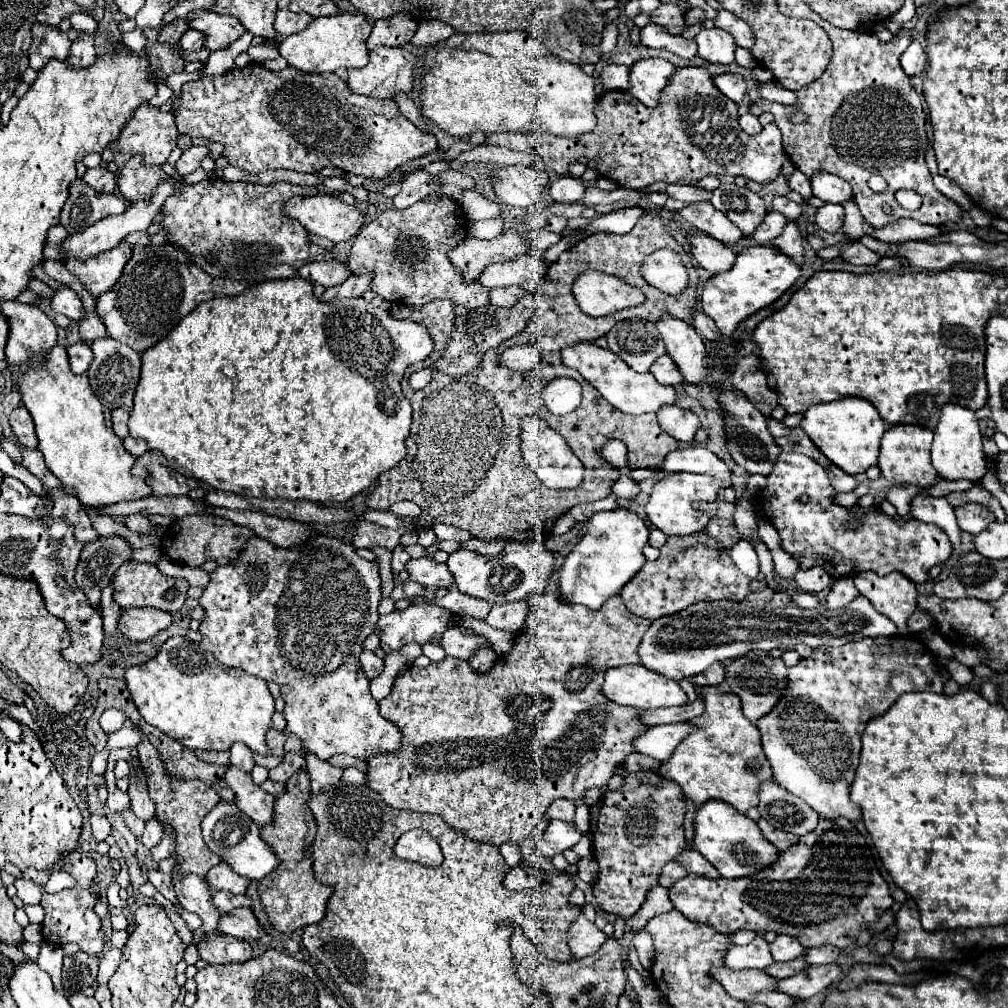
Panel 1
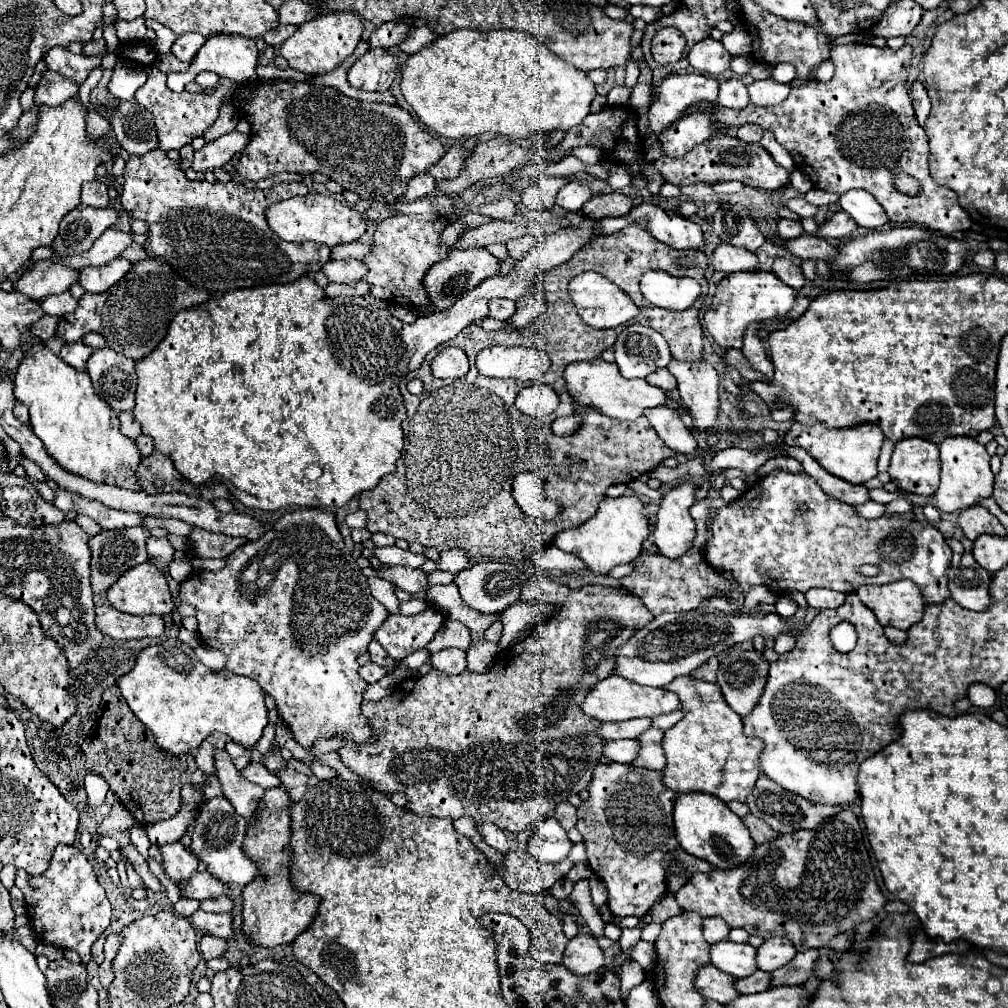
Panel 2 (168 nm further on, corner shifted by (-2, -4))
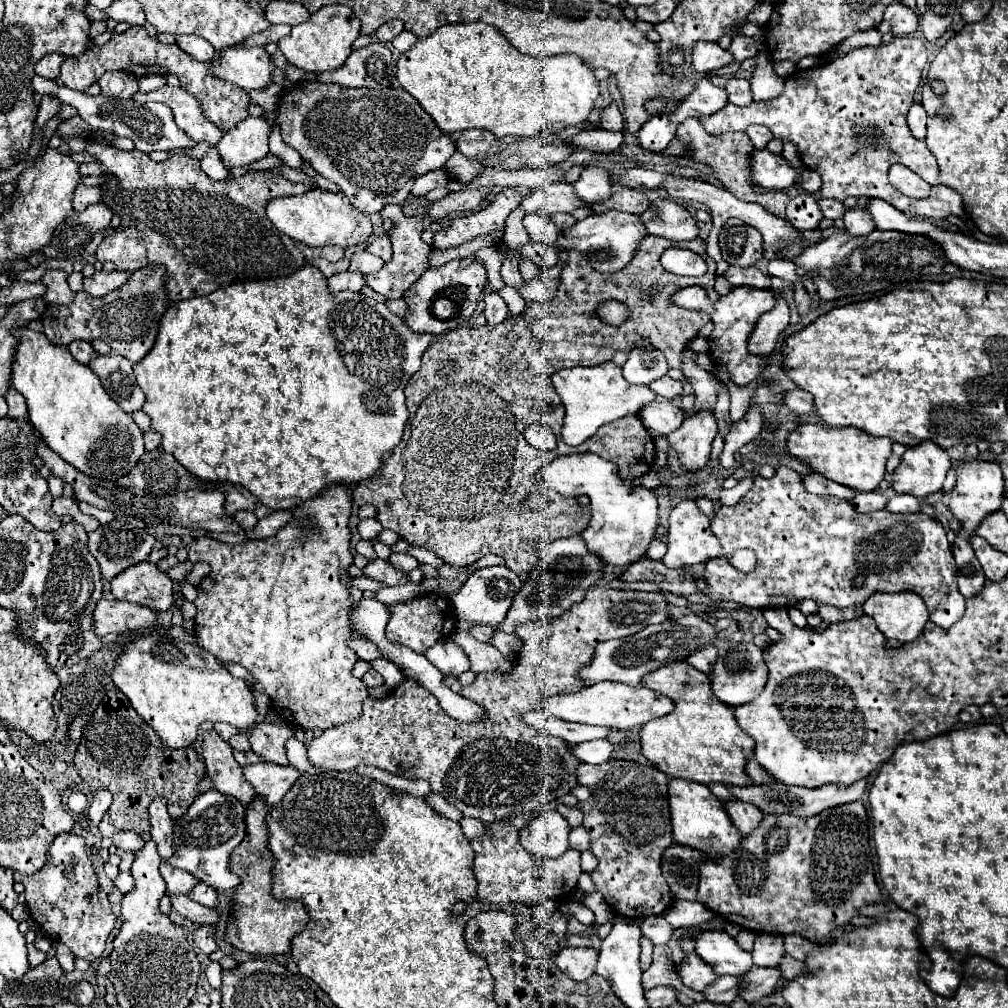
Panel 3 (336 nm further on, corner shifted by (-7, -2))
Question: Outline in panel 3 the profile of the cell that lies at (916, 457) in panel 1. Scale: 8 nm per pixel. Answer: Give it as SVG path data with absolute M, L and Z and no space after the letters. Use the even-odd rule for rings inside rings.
M920 442L906 448L900 466L892 474L892 488L898 494L912 494L924 498L942 488L946 472L952 468L946 450L936 446L936 442Z

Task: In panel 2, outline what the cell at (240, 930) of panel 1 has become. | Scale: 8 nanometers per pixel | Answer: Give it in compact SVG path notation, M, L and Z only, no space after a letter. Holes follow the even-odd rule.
M197 910L191 914L191 920L197 928L201 928L207 934L219 936L219 938L231 938L233 928L231 928L231 914L209 914L203 910Z

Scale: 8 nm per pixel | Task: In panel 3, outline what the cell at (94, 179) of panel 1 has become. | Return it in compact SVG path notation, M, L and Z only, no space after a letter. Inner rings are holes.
M80 184L80 186L76 186L76 194L74 194L74 210L82 212L86 206L102 202L102 198L104 198L102 188L98 188L98 186L92 188L92 186Z

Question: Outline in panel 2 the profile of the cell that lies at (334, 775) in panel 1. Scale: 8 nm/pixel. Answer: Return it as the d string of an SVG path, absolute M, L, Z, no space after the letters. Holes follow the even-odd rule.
M291 758L287 762L287 768L283 772L275 772L275 776L281 780L281 786L287 790L287 794L293 802L301 800L305 794L305 788L317 784L317 780L319 780L307 764L299 762L295 758Z

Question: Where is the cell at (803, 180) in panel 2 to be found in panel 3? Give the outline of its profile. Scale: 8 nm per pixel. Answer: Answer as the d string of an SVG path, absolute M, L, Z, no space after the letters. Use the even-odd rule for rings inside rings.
M806 170L806 172L802 174L800 186L802 186L806 192L816 194L816 192L820 190L820 174L816 174L816 172L812 172L812 170Z

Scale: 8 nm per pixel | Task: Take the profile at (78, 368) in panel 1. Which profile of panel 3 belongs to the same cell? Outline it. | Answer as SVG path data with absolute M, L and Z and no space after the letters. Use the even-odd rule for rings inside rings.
M84 340L72 342L72 344L68 346L68 350L70 350L70 354L72 354L80 364L88 364L90 360L94 360L94 358L98 356L98 352L96 352L88 342L84 342Z

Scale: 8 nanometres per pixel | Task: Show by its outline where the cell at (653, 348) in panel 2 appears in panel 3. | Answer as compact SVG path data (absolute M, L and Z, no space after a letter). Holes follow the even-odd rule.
M638 342L628 352L628 360L622 366L624 378L632 384L650 384L668 372L668 362L662 350L656 350L648 342Z

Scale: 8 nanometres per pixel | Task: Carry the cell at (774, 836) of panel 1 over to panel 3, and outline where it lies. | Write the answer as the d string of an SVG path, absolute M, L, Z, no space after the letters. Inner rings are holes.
M740 800L728 802L726 804L726 810L728 810L728 816L732 818L734 826L742 834L752 834L760 826L760 822L764 818L764 814L760 814L760 810L756 810L756 806L746 804L746 802L740 802Z

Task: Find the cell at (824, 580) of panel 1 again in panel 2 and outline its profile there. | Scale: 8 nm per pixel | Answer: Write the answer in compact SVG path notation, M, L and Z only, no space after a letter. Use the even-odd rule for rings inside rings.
M811 588L807 594L807 604L815 610L823 610L823 608L839 608L839 604L845 602L847 594L841 592L833 592L827 588Z

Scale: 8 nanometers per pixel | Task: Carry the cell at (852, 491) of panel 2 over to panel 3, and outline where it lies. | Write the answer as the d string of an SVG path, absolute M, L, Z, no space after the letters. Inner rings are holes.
M874 490L874 492L858 492L856 498L850 500L850 504L858 510L858 512L874 512L874 510L882 510L886 506L888 498L880 492L880 490Z

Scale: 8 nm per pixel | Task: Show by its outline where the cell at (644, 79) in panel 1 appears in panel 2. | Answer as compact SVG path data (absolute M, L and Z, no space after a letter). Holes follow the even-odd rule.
M671 74L659 86L657 102L649 108L649 130L659 136L669 124L679 120L689 108L715 102L719 82L703 74Z

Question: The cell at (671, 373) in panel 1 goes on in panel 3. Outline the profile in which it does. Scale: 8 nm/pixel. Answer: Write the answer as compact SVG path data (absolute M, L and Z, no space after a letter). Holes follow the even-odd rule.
M662 376L662 378L658 378L656 382L652 382L650 388L652 388L656 394L672 400L672 398L680 396L680 392L682 392L682 382L672 380L670 376Z

